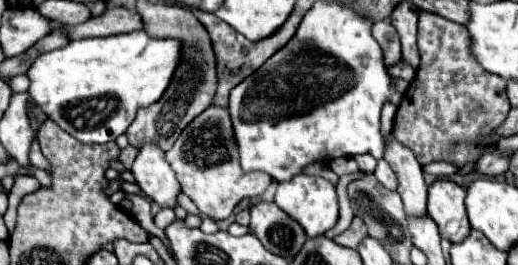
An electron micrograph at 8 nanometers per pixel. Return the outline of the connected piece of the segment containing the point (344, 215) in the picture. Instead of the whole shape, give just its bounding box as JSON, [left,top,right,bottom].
[325,170,364,238]

